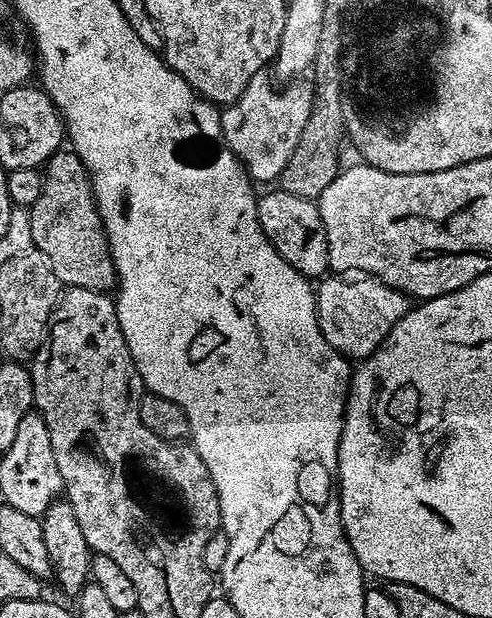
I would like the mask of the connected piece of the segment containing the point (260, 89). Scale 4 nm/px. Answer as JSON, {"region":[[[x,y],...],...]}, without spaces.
{"region":[[[267,71],[259,72],[250,78],[240,99],[221,111],[223,143],[248,169],[253,181],[279,181],[290,154],[294,154],[294,146],[298,146],[298,134],[302,134],[302,126],[306,126],[312,113],[313,97],[311,83],[298,83],[302,82],[277,86]]]}

